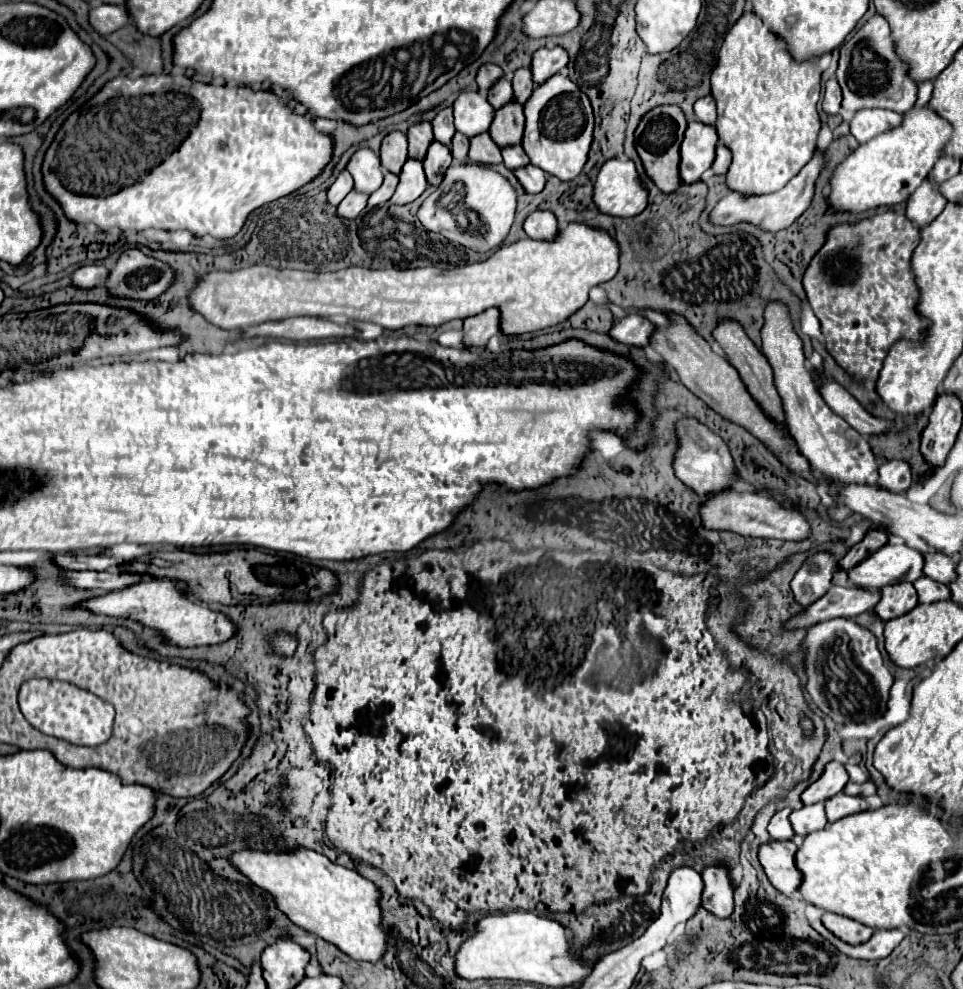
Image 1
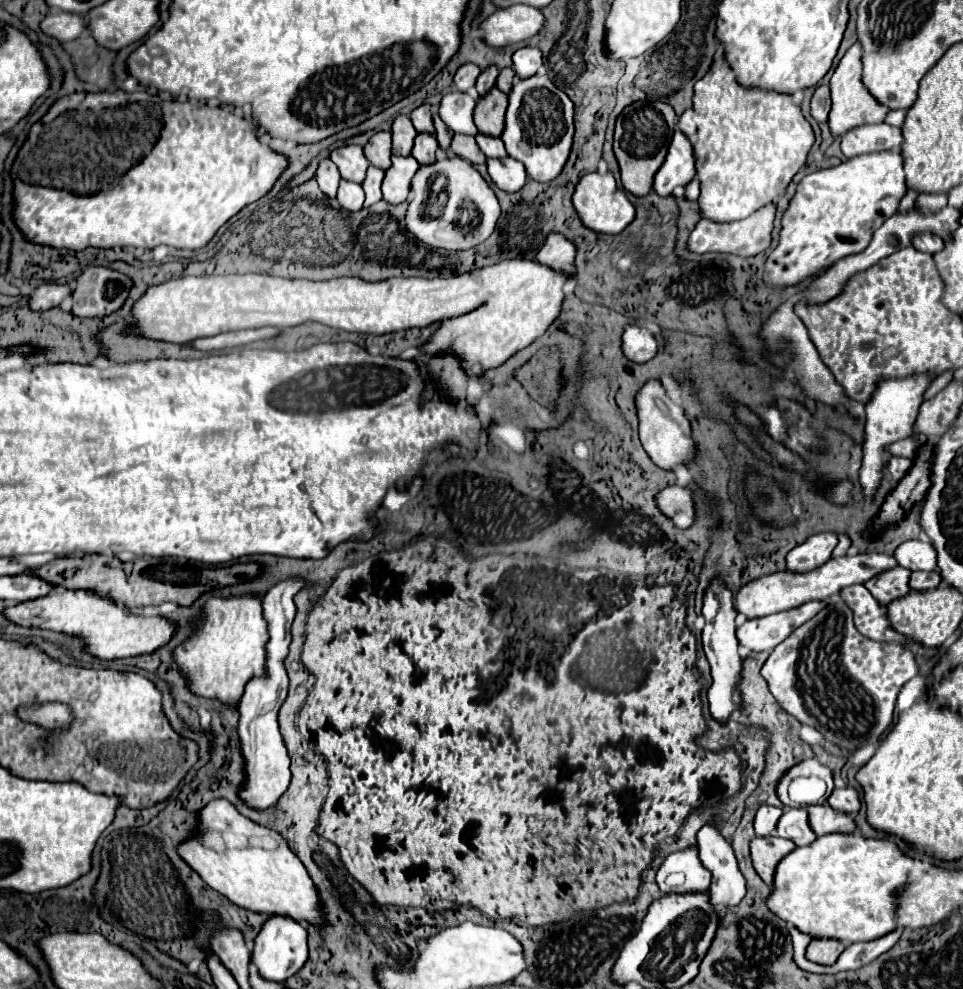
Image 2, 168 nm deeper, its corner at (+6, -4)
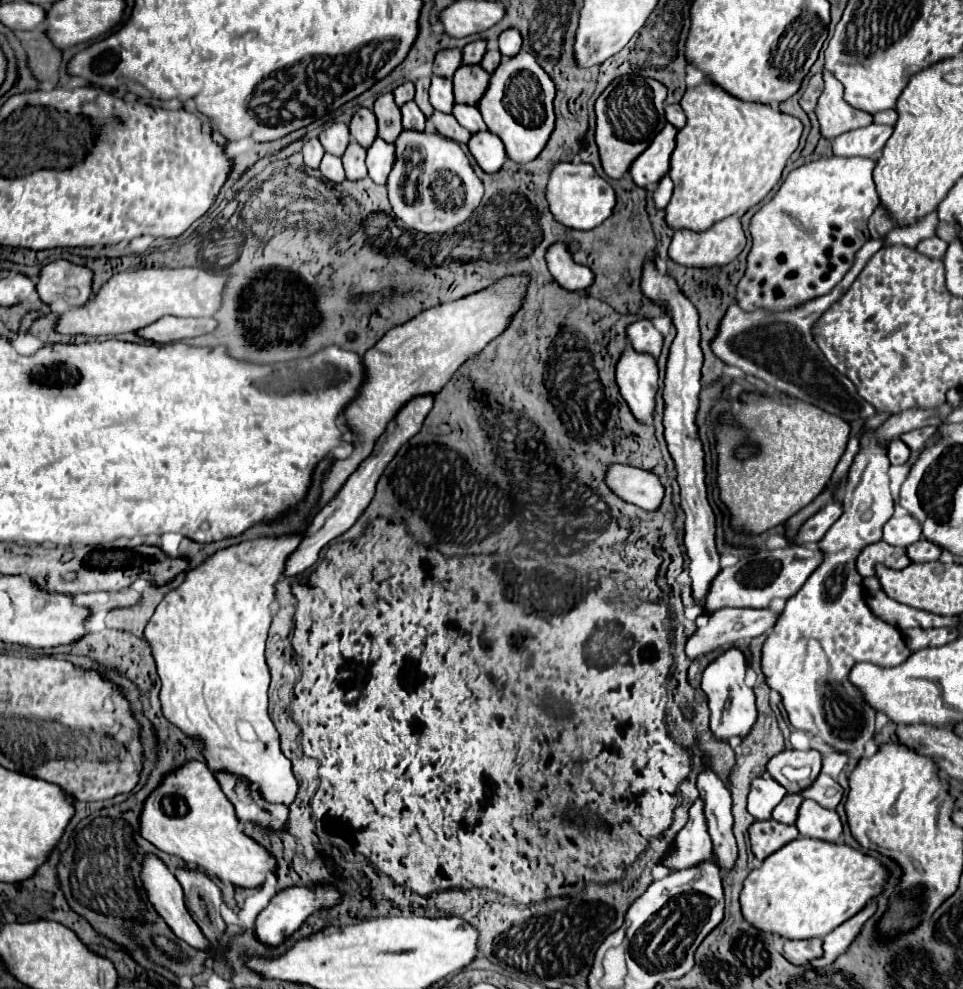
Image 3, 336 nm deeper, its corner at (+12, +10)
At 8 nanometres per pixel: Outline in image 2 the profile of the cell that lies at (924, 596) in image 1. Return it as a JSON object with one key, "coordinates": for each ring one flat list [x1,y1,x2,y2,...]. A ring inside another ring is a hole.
{"coordinates":[[912,572,910,576,910,590,916,592,924,592,924,590,932,590,940,584,940,574,938,572]]}

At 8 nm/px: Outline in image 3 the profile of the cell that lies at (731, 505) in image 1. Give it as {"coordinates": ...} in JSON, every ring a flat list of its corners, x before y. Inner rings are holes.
{"coordinates":[[610,464,606,468,606,486,624,502,636,504,644,510,658,510,664,488,658,480,648,470,634,468,634,466,624,466,624,464]]}

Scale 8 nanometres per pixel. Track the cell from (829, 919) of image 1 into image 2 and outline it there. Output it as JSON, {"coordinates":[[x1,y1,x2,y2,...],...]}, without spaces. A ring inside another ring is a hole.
{"coordinates":[[814,938,806,950,806,956,818,964,834,964,844,952,846,944,834,938]]}

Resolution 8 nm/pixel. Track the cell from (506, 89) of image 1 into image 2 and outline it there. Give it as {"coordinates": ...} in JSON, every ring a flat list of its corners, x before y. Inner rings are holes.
{"coordinates":[[490,66,482,72,482,76,478,78,478,84,476,84,476,90,480,96,486,96,494,86,496,86,496,78,498,78,500,70,496,66]]}

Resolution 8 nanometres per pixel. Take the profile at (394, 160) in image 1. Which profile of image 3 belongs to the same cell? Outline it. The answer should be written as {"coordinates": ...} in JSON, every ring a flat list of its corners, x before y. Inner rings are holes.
{"coordinates":[[360,108,354,116,352,116,352,122,350,122,350,134,352,138,362,146,370,146,376,138,376,116,372,114,372,110,368,108]]}

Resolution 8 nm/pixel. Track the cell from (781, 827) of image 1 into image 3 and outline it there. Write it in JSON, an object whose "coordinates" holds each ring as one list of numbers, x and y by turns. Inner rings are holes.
{"coordinates":[[768,774,754,778,748,794,748,812,756,820,768,820,778,802,786,796,786,788,776,784,776,780]]}

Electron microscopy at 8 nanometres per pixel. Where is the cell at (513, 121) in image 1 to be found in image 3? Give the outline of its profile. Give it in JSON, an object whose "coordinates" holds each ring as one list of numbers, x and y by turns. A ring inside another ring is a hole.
{"coordinates":[[462,64,460,70,456,70,452,82,454,82,454,100,476,106,476,100,480,100,480,94,484,94,488,86,488,72,484,72,480,64,476,66]]}

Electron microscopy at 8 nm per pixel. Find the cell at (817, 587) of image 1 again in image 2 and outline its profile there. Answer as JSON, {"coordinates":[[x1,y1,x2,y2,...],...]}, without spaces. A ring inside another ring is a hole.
{"coordinates":[[830,532,810,536,804,544,796,546,786,556,790,572,806,574,806,572,812,572,812,570,820,568,822,564,826,564,830,560,830,554,832,554,836,544,838,544,838,536,830,534]]}

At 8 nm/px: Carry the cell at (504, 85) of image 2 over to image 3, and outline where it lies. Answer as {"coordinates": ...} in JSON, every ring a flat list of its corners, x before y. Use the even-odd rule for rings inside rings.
{"coordinates":[[490,48,490,50,486,50,486,54,484,54,480,66,482,66,488,74,492,74,492,70,496,70,498,64,500,64,500,52,498,52,498,48]]}

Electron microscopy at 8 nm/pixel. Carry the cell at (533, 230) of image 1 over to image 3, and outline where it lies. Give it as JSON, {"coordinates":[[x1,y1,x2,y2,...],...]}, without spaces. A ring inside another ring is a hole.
{"coordinates":[[552,246,548,252,548,268,556,282,568,292,586,292,594,282,592,270,576,264,564,246]]}

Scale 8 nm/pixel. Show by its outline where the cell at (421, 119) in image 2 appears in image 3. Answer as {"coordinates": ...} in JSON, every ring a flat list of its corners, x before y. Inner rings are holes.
{"coordinates":[[402,82,400,86,394,88,392,94,394,94,394,102,396,102,398,106,402,106,404,102,408,102,408,100,414,98,414,84,412,84,412,82]]}

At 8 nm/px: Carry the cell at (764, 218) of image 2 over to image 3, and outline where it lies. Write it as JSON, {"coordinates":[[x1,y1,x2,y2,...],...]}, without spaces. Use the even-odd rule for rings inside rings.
{"coordinates":[[730,216,722,222,716,222,710,230,706,232,690,232,690,230,678,230,672,238,672,244,668,248,668,256,686,268,722,268,726,264,730,264,746,246,746,238,742,232,742,224,740,224,740,216]]}

